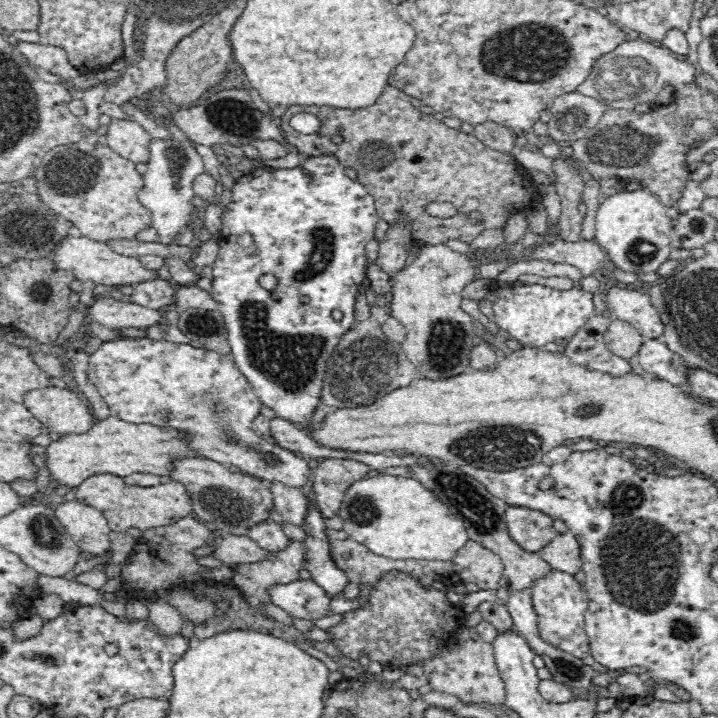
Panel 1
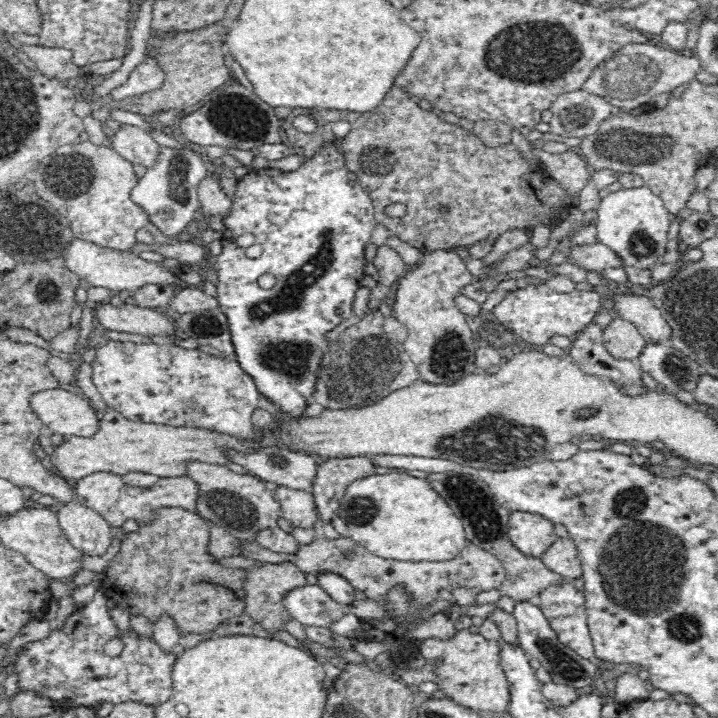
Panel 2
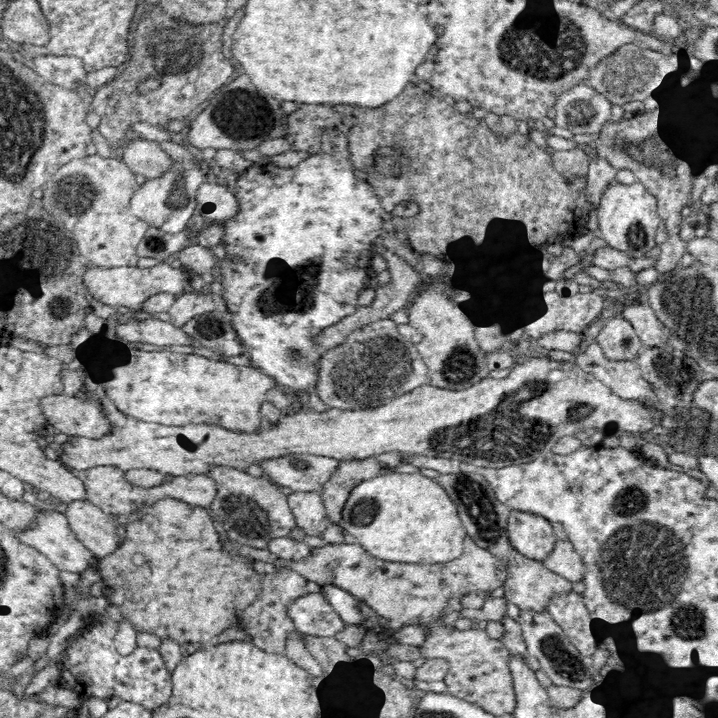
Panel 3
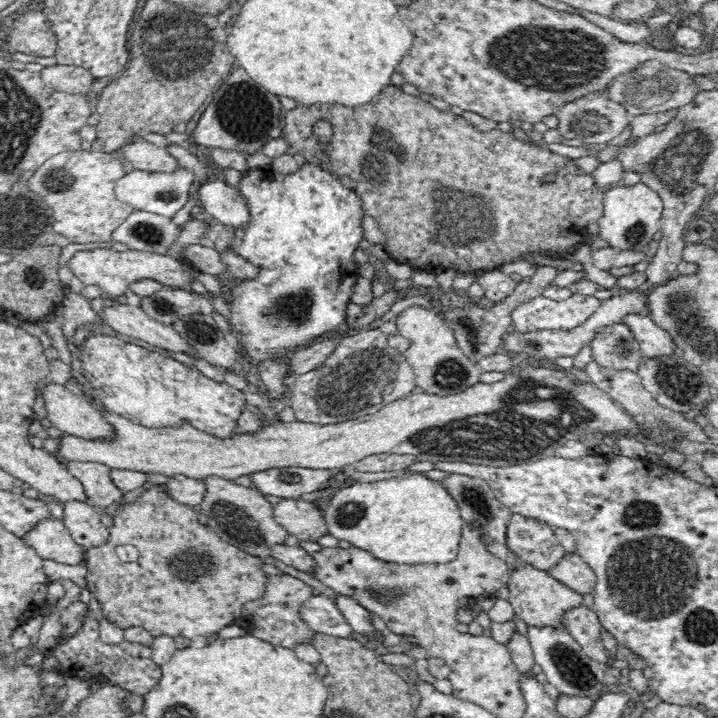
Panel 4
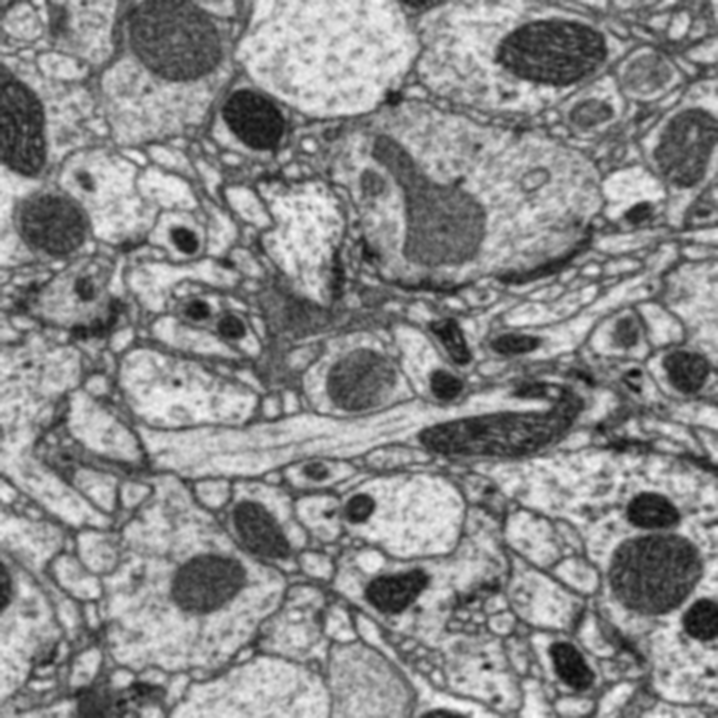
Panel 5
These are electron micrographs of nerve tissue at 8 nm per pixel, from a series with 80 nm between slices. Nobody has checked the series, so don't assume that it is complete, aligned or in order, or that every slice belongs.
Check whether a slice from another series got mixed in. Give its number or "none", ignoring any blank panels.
none

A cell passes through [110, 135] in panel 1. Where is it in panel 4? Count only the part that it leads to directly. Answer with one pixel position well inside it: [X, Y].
[144, 156]

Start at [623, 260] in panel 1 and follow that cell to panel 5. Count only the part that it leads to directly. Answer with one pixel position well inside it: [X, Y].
[637, 199]

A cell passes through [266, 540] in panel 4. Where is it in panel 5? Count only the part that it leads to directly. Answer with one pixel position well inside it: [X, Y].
[262, 517]

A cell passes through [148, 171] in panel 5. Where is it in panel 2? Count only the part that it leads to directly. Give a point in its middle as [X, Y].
[168, 194]

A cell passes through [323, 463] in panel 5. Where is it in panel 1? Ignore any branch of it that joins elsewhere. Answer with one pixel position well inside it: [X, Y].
[160, 383]

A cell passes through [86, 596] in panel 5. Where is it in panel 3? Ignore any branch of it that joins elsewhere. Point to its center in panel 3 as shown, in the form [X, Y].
[54, 538]

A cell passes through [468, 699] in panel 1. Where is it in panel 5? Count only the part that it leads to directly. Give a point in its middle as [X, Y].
[420, 598]

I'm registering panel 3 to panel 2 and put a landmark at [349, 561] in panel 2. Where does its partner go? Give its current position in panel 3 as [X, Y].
[349, 564]

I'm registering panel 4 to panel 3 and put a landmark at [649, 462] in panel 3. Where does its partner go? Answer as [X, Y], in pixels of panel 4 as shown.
[657, 473]

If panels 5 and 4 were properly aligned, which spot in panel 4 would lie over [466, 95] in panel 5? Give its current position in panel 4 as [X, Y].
[462, 94]

